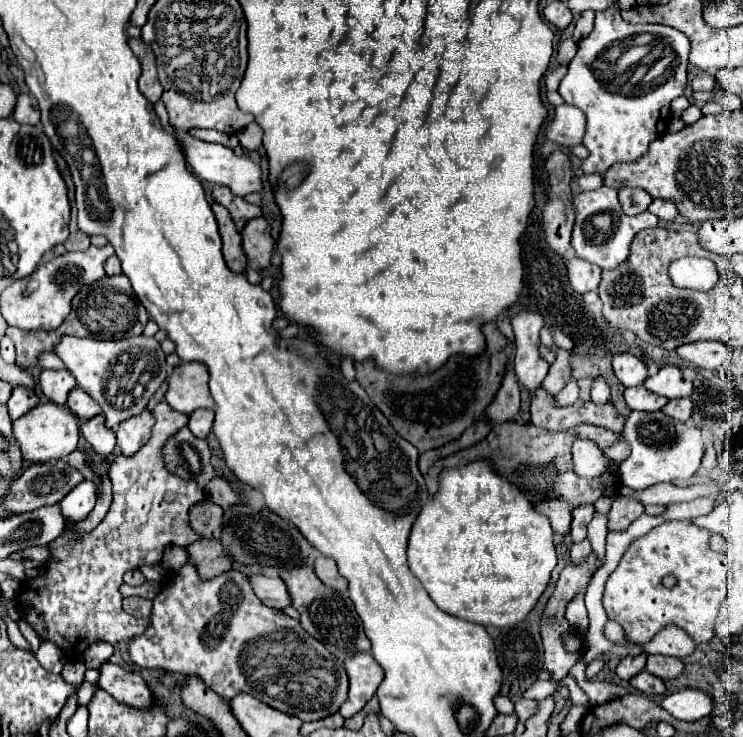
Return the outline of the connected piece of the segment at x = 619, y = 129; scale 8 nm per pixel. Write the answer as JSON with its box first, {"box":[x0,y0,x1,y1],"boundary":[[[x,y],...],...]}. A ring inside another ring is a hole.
{"box":[560,9,690,173],"boundary":[[[606,9],[602,13],[596,13],[596,21],[594,21],[594,29],[588,37],[584,37],[580,43],[578,43],[578,53],[574,55],[574,59],[570,61],[568,65],[568,73],[566,77],[562,79],[560,83],[560,95],[564,97],[564,101],[568,105],[576,105],[580,107],[584,113],[586,113],[586,119],[588,119],[588,127],[586,127],[586,135],[584,135],[584,145],[590,149],[590,155],[582,161],[582,169],[584,173],[606,173],[606,169],[612,165],[612,163],[620,163],[620,161],[634,161],[638,159],[640,155],[646,153],[648,149],[648,143],[658,139],[660,135],[666,133],[666,127],[670,123],[670,103],[684,95],[684,89],[686,89],[686,67],[688,67],[688,55],[690,55],[690,43],[688,43],[688,37],[684,33],[680,33],[678,29],[672,29],[668,25],[632,25],[628,21],[624,21],[620,17],[620,11],[618,9]]]}

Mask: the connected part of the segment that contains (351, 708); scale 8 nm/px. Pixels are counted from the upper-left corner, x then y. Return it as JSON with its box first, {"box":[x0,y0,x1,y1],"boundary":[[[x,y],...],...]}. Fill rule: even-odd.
{"box":[340,653,384,719],"boundary":[[[356,653],[346,663],[346,673],[350,677],[350,693],[346,703],[340,707],[344,719],[356,715],[372,699],[378,685],[384,681],[382,667],[376,665],[372,653]]]}

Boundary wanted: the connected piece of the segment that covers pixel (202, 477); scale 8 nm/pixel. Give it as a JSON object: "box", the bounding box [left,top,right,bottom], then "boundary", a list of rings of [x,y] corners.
{"box":[162,427,214,489],"boundary":[[[182,427],[170,441],[166,441],[166,449],[162,449],[164,465],[170,473],[192,479],[200,489],[214,477],[214,469],[210,465],[210,449],[204,439],[198,439],[190,433],[188,427]]]}

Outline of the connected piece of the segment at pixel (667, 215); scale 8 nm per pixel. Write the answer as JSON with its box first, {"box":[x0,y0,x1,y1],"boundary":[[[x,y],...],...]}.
{"box":[648,199,678,221],"boundary":[[[654,199],[648,207],[650,213],[654,213],[656,217],[664,219],[664,221],[672,221],[676,215],[678,215],[678,209],[672,201],[666,201],[666,199]]]}

